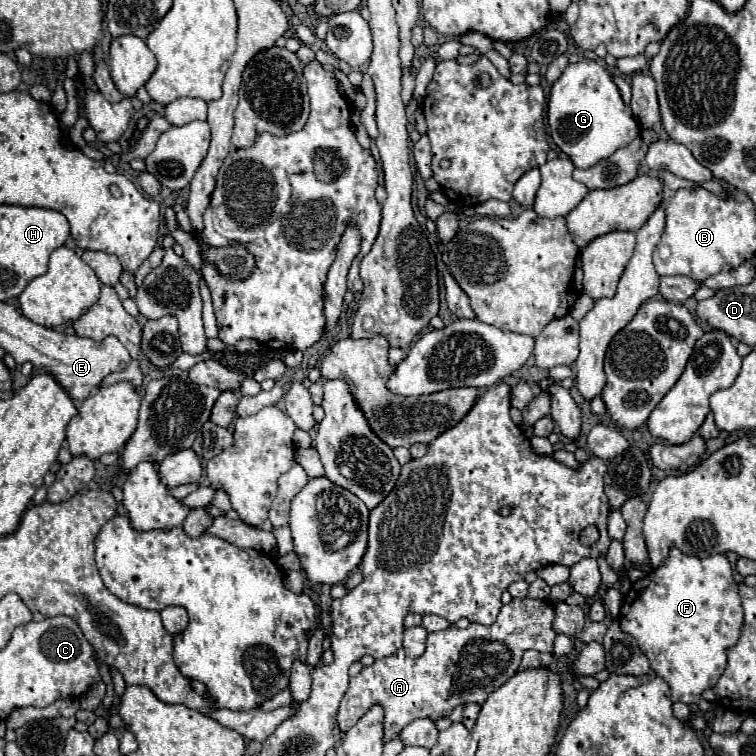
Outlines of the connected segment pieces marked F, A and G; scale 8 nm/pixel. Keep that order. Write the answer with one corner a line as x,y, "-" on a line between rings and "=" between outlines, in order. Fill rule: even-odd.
670,548
668,558
654,572
632,586
632,592
624,596
618,616
620,628
636,638
638,646
648,656
652,670
670,684
672,700
684,704
700,702
702,692
706,688
714,688
714,684
726,670
726,652
738,642
742,620
744,612
738,596
738,584
732,576
732,566
728,558
724,554
696,558
686,556
678,548
=
514,598
512,602
502,606
498,620
490,626
470,624
466,630
452,626
442,632
432,632
428,634
426,652
422,656
408,658
406,652
400,648
392,656
380,658
372,666
364,666
356,678
350,678
350,686
340,702
338,708
340,730
348,732
374,704
380,704
384,710
384,742
390,742
412,720
418,718
438,720
438,718
446,718
456,706
466,706
472,702
482,704
496,688
500,688
506,680
510,680
518,672
520,658
526,650
532,648
538,652
552,652
552,642
556,638
556,632
552,630
552,620
554,620
554,608
550,602
532,600
532,598
=
594,60
568,64
552,84
547,102
547,121
554,144
574,162
576,168
590,168
618,148
630,144
640,132
630,106
624,104
612,76

